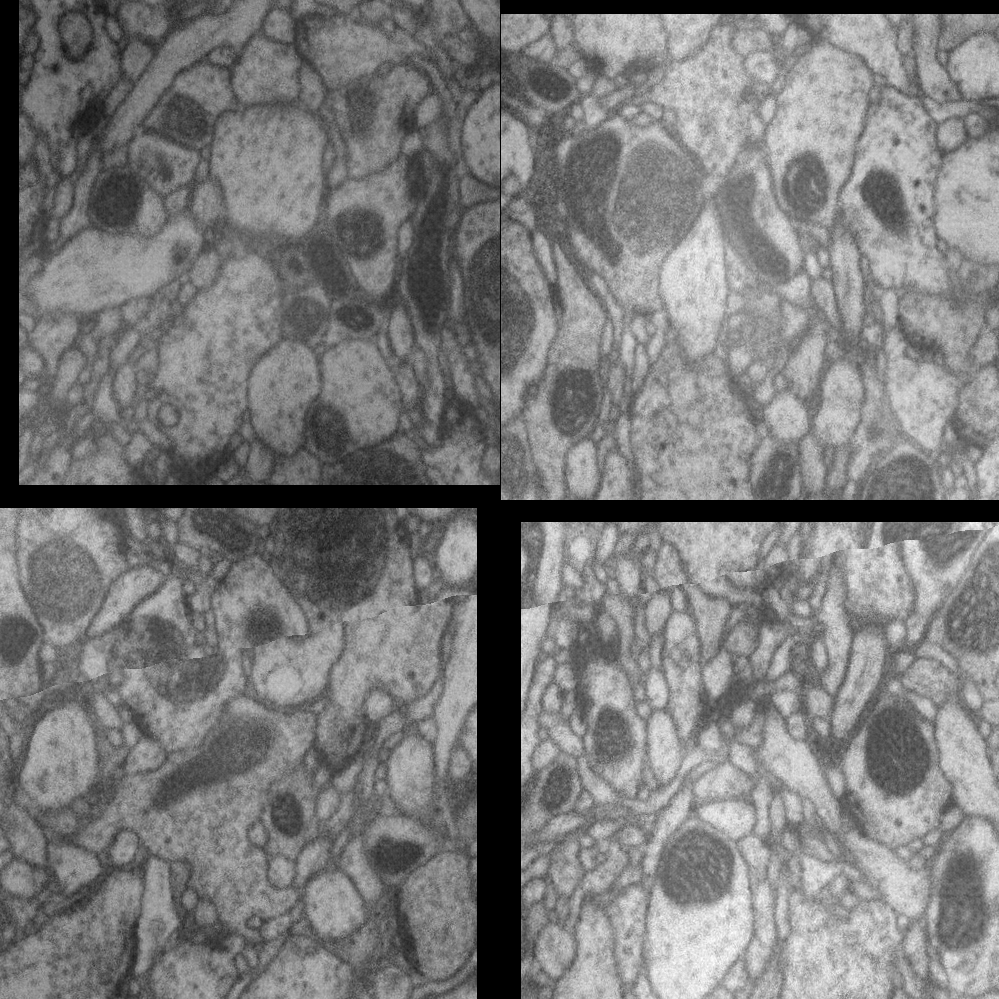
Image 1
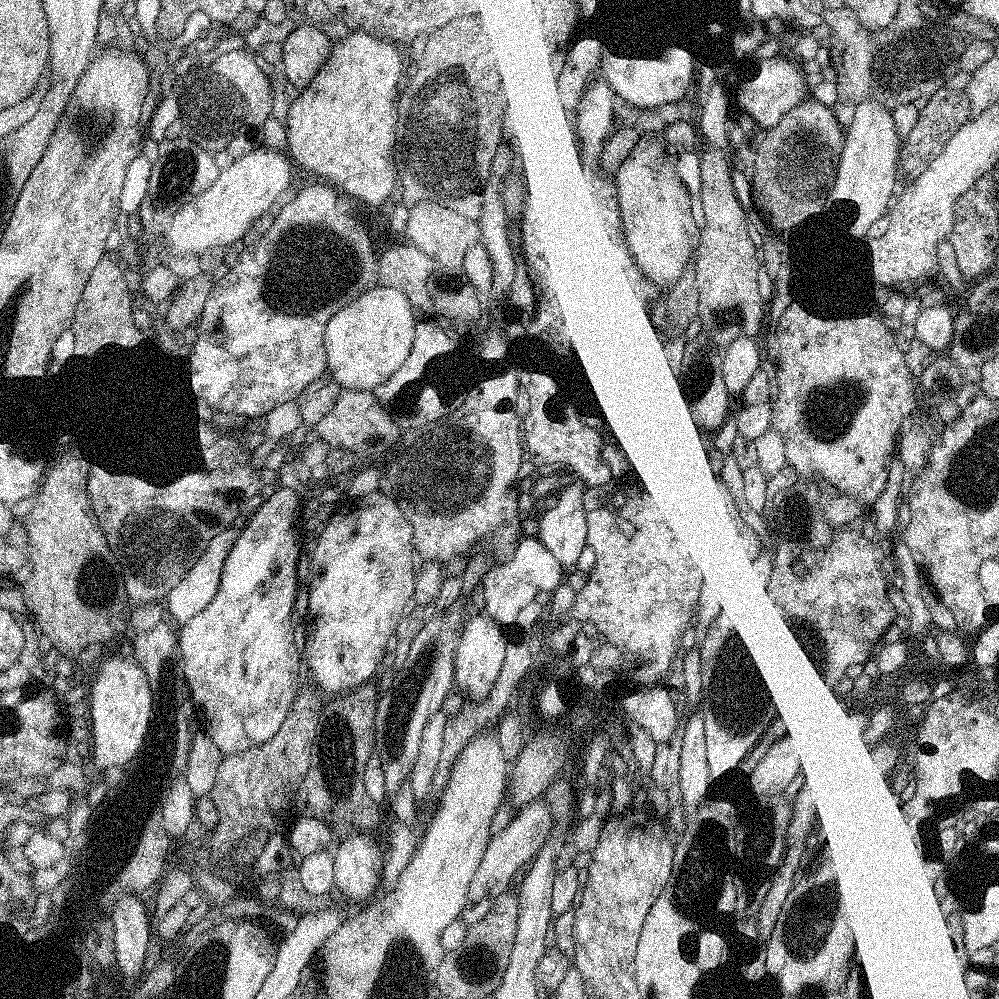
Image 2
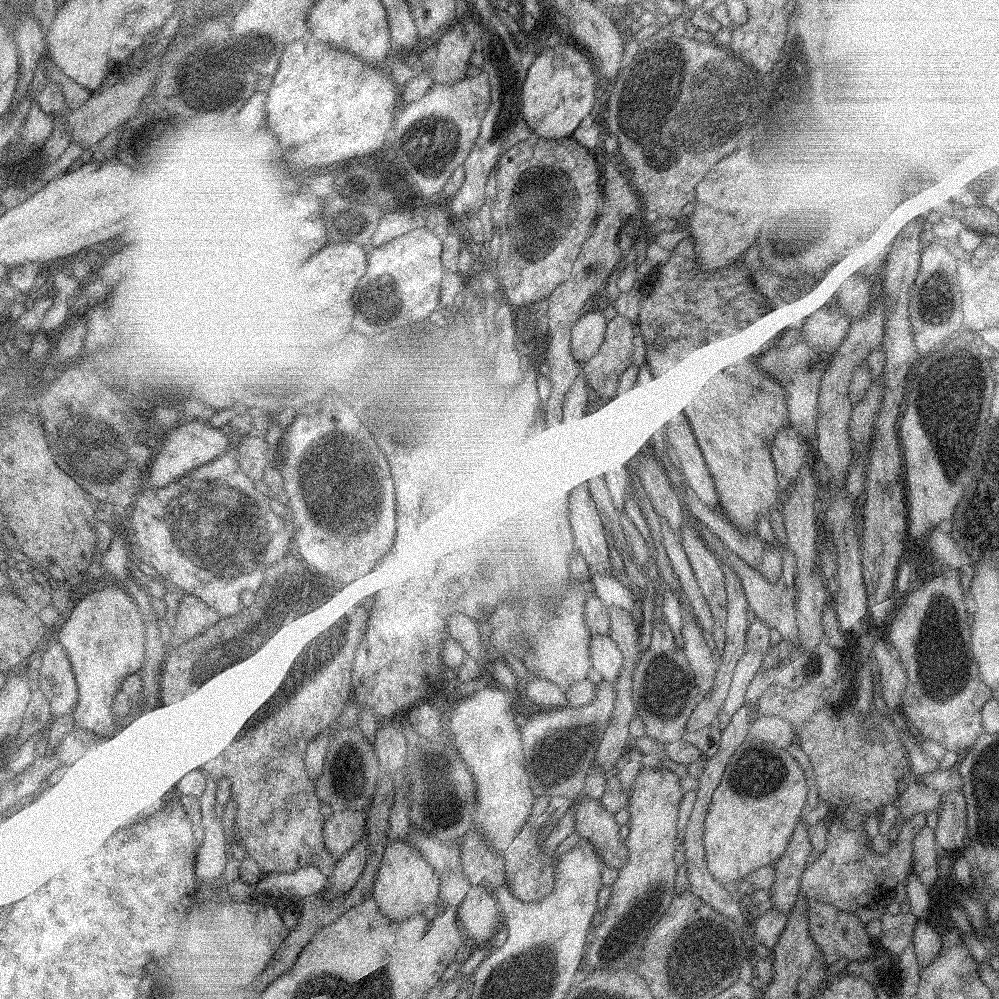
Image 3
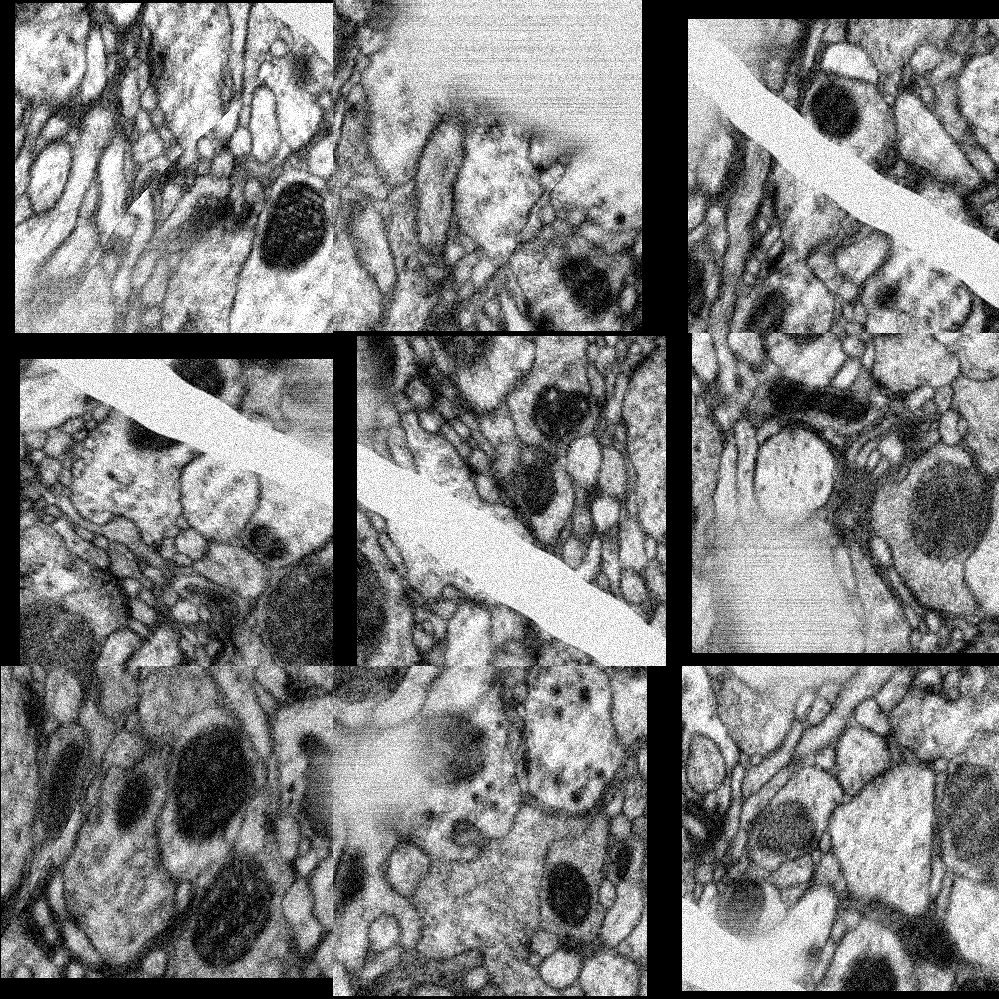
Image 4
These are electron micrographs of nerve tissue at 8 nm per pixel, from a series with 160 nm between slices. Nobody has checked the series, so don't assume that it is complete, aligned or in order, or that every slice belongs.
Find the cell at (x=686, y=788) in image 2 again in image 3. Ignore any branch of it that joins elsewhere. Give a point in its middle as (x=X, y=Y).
(x=697, y=651)

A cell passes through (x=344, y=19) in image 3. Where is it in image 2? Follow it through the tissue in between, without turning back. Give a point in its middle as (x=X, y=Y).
(x=304, y=53)

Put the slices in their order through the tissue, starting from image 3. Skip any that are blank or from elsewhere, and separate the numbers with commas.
3, 1, 4, 2

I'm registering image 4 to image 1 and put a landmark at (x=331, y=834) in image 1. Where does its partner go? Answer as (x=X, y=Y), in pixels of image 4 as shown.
(x=618, y=929)

